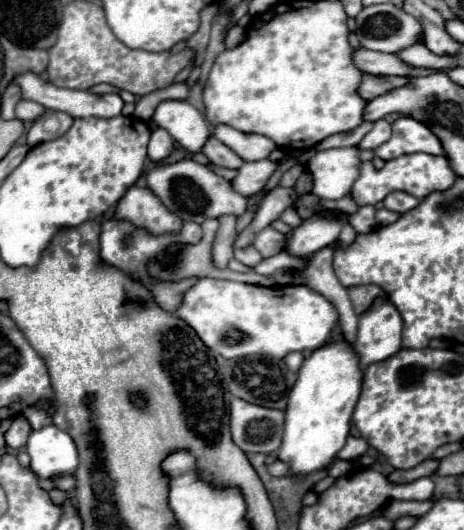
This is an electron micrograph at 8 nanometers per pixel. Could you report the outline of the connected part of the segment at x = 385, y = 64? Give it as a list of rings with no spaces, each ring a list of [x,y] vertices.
[[[363,47],[353,49],[351,53],[353,63],[369,75],[403,75],[403,77],[417,77],[417,75],[427,75],[433,73],[431,69],[407,69],[403,61],[399,61],[391,53],[375,53]]]

